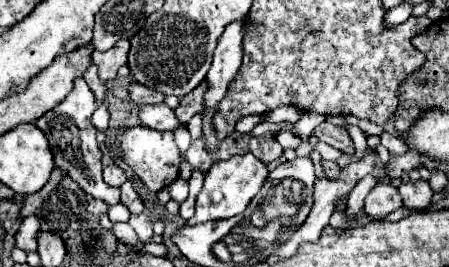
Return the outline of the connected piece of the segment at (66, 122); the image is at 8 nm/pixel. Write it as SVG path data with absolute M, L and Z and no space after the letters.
M78 77L70 95L60 105L56 105L52 111L48 111L44 117L36 119L36 127L48 137L56 167L66 169L68 175L94 199L102 199L110 205L116 205L120 203L120 189L112 189L102 181L102 163L100 163L102 153L96 143L96 127L92 125L94 109L96 109L94 93L86 85L86 81Z

